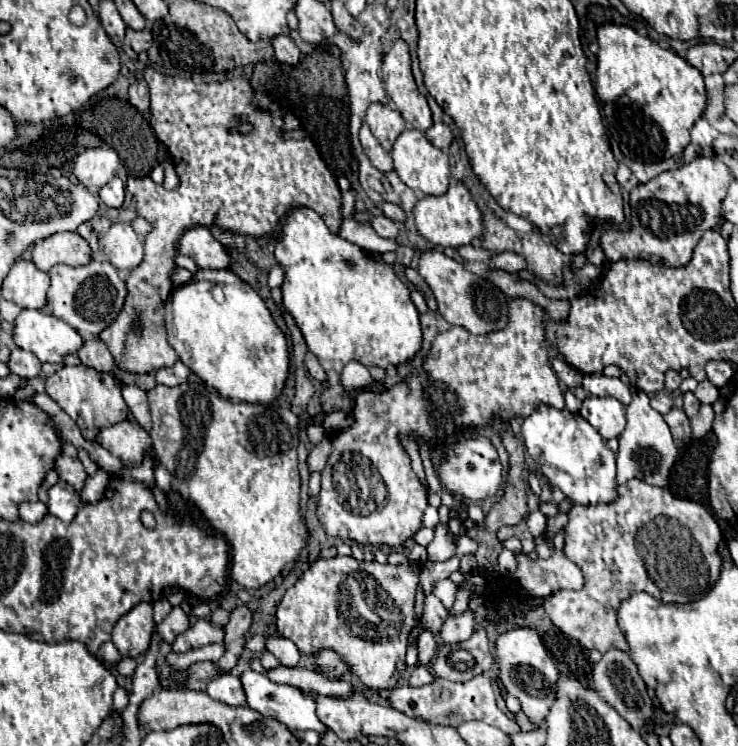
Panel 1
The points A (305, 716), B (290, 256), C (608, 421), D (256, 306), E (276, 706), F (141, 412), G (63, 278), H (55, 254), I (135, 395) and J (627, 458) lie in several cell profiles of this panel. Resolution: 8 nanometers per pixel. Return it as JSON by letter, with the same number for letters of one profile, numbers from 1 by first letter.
{"A":1,"B":2,"C":3,"D":4,"E":1,"F":5,"G":6,"H":7,"I":5,"J":8}

